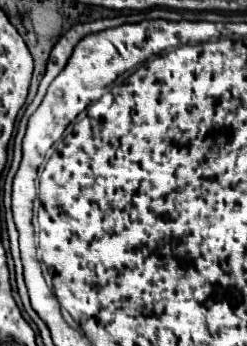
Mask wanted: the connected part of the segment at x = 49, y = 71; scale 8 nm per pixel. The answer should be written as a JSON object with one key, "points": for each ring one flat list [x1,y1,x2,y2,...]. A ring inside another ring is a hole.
{"points":[[102,19,102,21,92,21,92,23,78,23,78,25,74,25,70,31,66,31,66,33,58,39,58,43,54,45,54,49,52,49,52,53,50,53,48,67,46,67,46,75,44,75,44,79,40,81,40,87,38,87,38,93,36,93,34,101,26,107,26,111,24,111,24,115,22,115,22,121,20,121,20,127,26,125,28,117,30,117,30,115,38,109,38,105,42,103,42,97,46,95,48,85,50,85,52,79,64,69,68,57,72,55,74,45,76,45,82,37,86,37,88,33,104,31,104,29,108,29,108,27,112,27,112,19]]}

